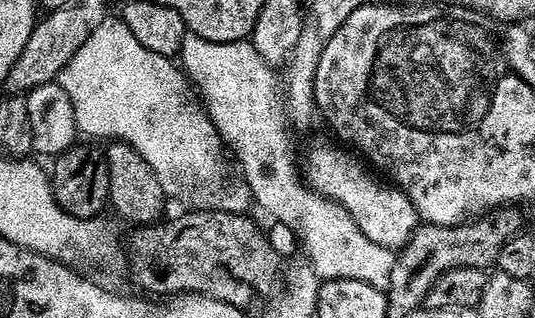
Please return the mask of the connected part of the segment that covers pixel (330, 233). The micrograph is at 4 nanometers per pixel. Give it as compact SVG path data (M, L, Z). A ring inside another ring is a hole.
M188 32L178 59L183 60L182 71L194 91L203 95L202 107L219 131L224 145L239 159L243 167L241 180L251 192L252 201L256 205L259 203L271 215L272 221L297 229L302 247L307 247L306 259L311 261L320 281L353 278L386 291L396 253L377 242L369 242L341 205L312 194L301 180L299 185L298 178L291 173L291 144L285 133L275 129L275 115L279 112L276 69L257 54L250 39L209 42Z

